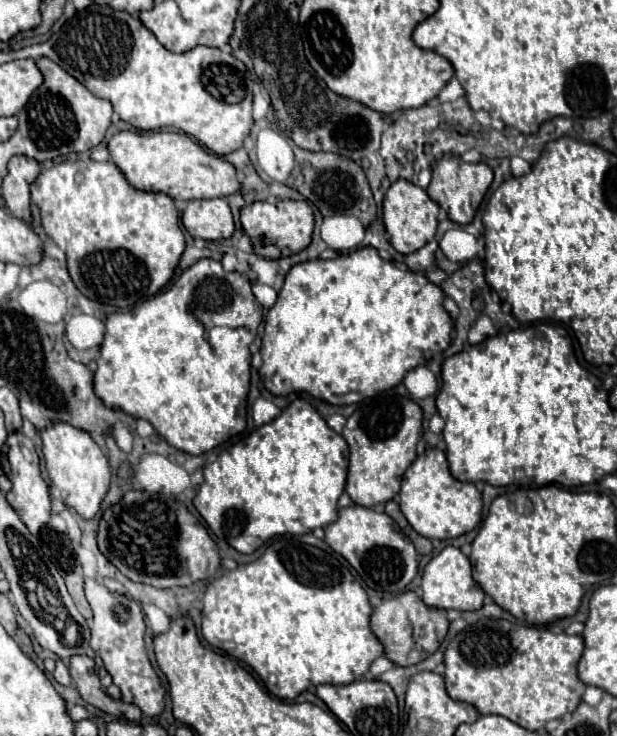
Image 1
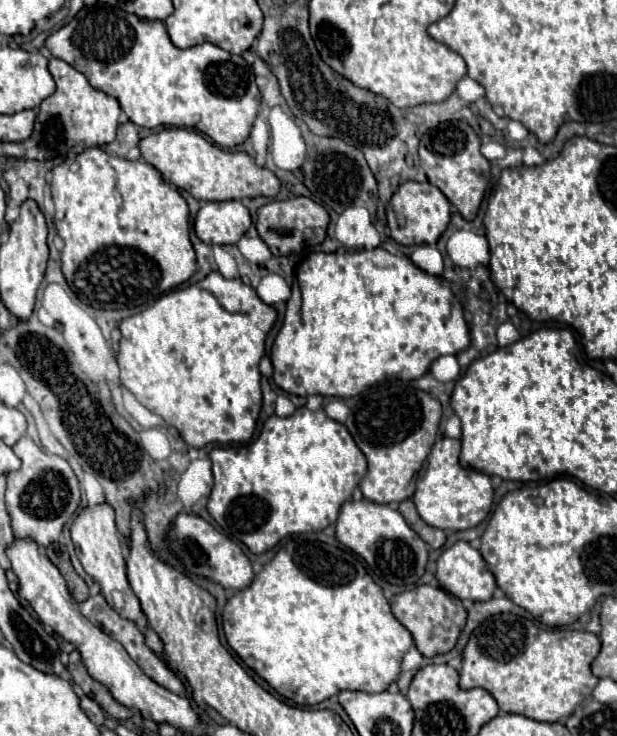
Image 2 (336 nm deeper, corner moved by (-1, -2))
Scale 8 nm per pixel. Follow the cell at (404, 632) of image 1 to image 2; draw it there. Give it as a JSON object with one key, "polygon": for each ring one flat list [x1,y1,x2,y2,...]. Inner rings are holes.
{"polygon":[[428,584,396,594,392,600,392,614,398,618,398,622,402,622,402,626,410,630,416,648,428,658,450,652,466,624,466,608,462,606,462,602,452,594,448,594,446,590,432,588]]}

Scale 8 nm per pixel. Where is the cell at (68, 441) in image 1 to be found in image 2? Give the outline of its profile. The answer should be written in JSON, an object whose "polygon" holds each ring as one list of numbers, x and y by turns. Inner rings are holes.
{"polygon":[[100,504,96,508,84,508,78,518,74,520,72,528,72,540,76,546,76,554,80,564,84,566,86,574,92,576,100,588,102,588,102,596,106,598,106,602,126,620,136,622,142,630,148,626,148,620,140,608,138,598,134,596,134,592,130,590,128,578,126,578,126,560,120,548,120,540,116,536,116,524,114,524,114,510,110,504],[116,598,122,598,124,604,118,604]]}

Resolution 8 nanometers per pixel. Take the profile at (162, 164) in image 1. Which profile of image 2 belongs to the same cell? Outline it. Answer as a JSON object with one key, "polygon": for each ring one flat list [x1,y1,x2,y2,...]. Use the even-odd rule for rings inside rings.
{"polygon":[[166,128,140,140,142,158,152,164,166,182,190,192,196,200,242,200,256,196,274,198,280,192,280,180,268,168,262,168,246,152,226,152,212,144,206,136,184,130]]}

